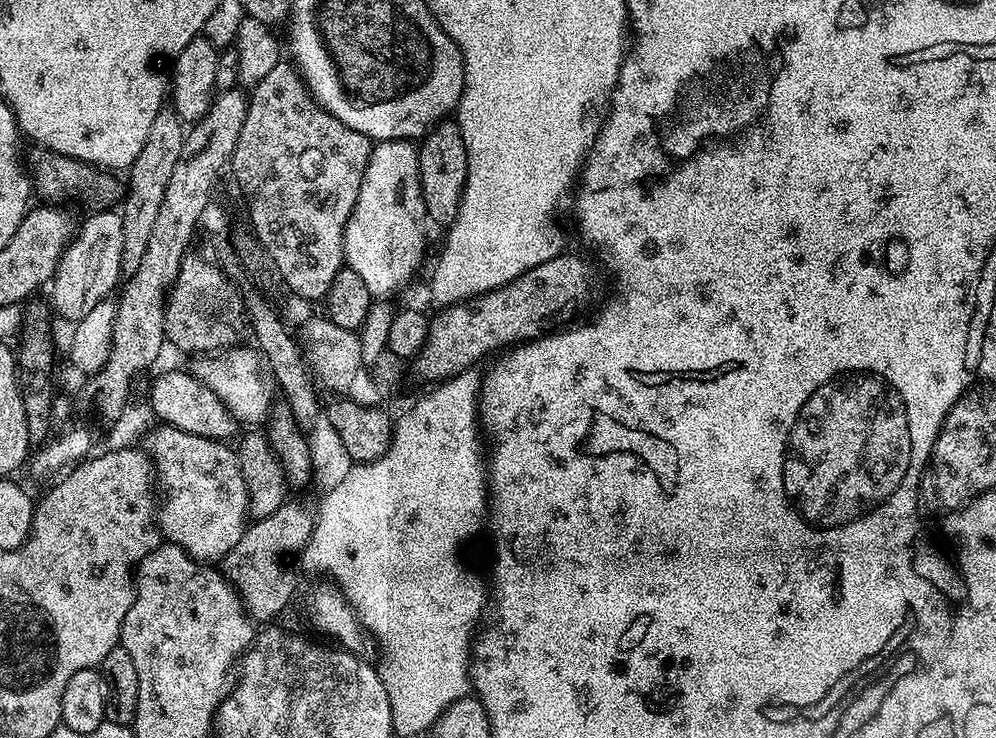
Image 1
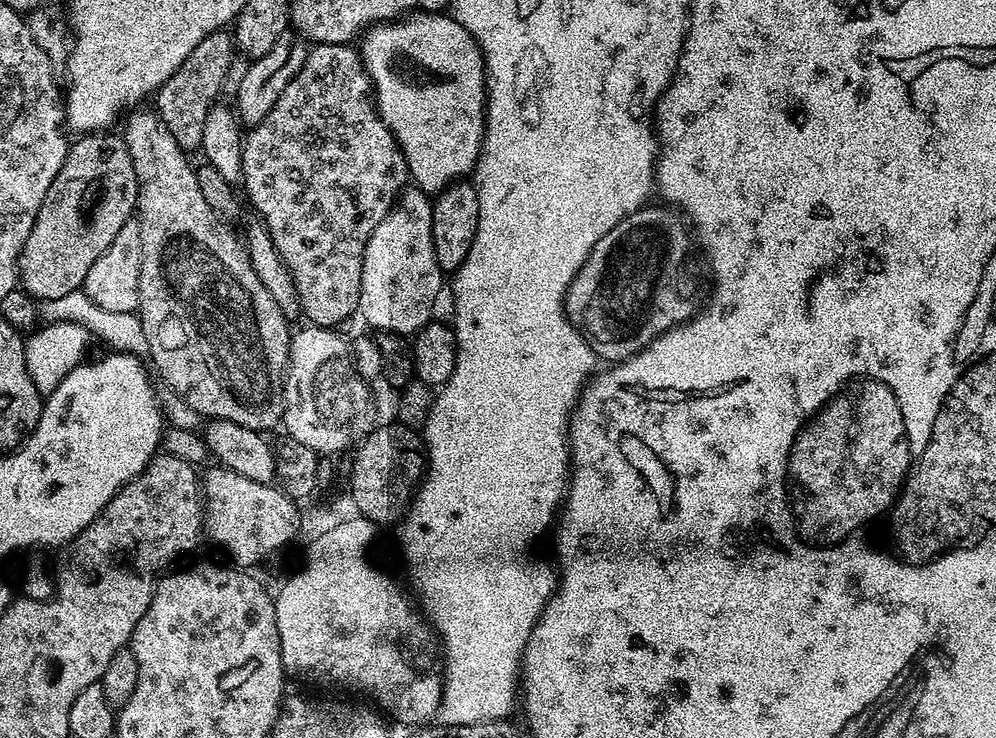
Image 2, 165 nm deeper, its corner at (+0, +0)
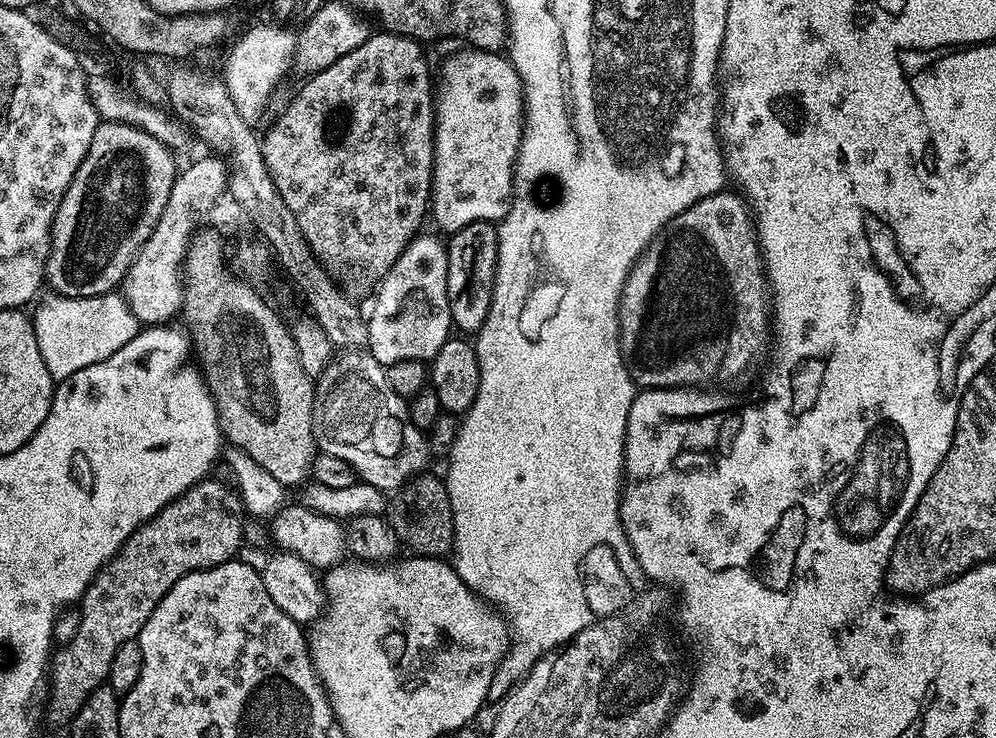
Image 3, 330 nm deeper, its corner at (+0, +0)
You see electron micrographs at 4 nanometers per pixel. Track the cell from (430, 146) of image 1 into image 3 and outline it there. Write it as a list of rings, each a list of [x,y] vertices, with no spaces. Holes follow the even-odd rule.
[[[490,220],[470,222],[462,230],[447,237],[448,269],[446,270],[446,294],[450,298],[452,323],[461,333],[475,334],[480,331],[486,314],[490,312],[492,291],[496,281],[496,259],[498,258],[497,225]]]

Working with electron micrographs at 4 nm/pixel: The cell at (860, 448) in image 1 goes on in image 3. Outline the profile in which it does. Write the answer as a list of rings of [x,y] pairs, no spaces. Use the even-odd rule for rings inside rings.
[[[896,430],[880,431],[873,431],[869,436],[848,484],[836,497],[834,519],[839,524],[840,531],[845,534],[855,533],[856,523],[860,520],[860,511],[863,508],[880,507],[884,508],[883,510],[895,508],[896,501],[899,500],[904,485],[908,482],[908,450],[904,446],[904,437]]]

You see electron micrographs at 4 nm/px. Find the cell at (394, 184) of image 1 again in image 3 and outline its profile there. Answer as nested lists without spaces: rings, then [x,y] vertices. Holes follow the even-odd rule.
[[[417,234],[408,243],[406,250],[398,258],[398,262],[394,262],[394,266],[385,274],[374,292],[376,301],[372,304],[372,316],[367,317],[368,343],[366,350],[379,364],[385,366],[407,360],[431,362],[442,349],[443,344],[449,340],[454,328],[450,314],[450,298],[446,294],[448,250],[445,241],[439,235],[436,235],[437,237],[424,235]]]

